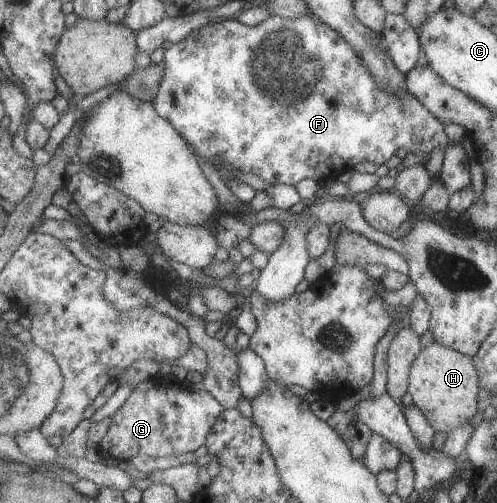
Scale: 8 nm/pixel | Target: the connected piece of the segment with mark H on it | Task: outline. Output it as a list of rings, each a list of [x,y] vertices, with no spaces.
[[[436,342],[420,348],[409,370],[407,393],[435,432],[448,433],[469,422],[478,409],[479,388],[472,358]]]

